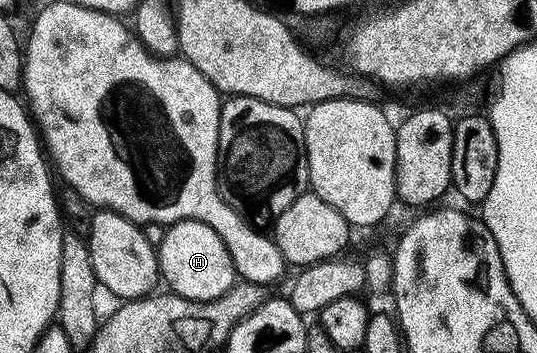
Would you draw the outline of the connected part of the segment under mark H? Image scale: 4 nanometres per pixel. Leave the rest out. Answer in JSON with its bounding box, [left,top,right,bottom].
[157,220,237,301]

